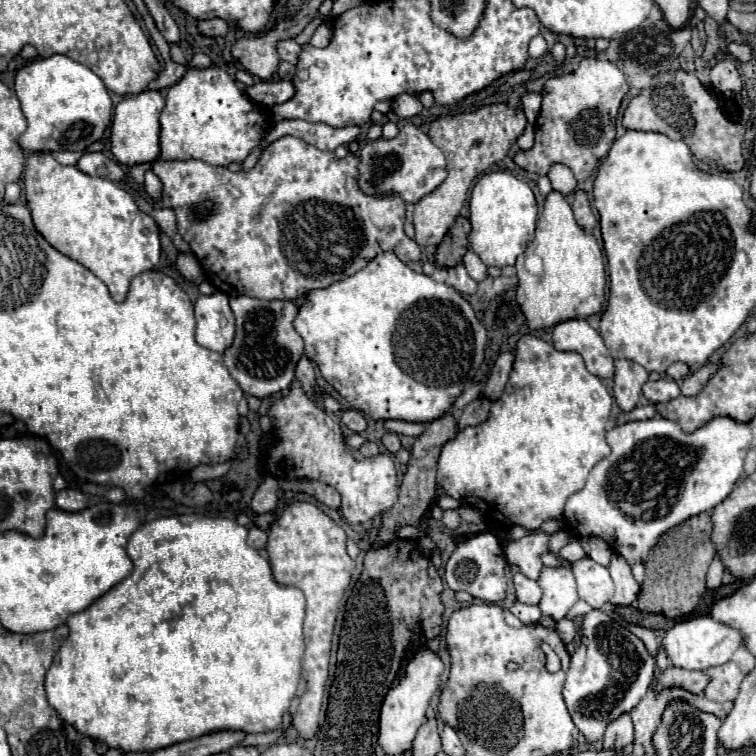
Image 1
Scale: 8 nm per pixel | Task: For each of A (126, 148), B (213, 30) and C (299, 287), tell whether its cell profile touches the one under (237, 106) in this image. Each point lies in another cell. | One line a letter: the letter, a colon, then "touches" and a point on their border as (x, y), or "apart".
A: touches (159, 128)
B: apart
C: touches (193, 159)

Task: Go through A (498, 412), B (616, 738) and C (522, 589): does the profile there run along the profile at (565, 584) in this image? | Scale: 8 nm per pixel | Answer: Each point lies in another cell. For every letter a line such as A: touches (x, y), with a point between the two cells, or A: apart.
A: touches (540, 573)
B: apart
C: touches (542, 591)

